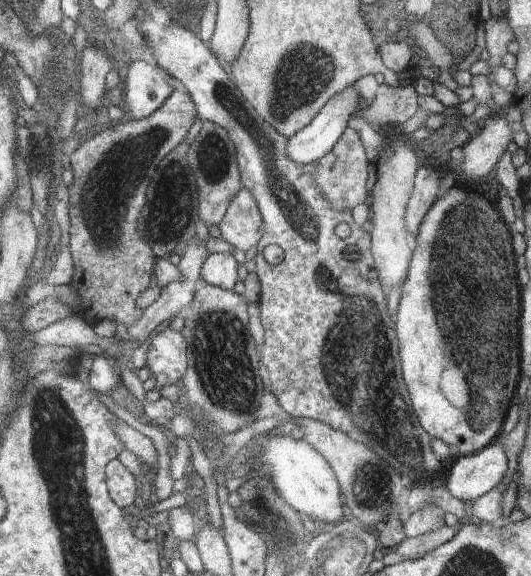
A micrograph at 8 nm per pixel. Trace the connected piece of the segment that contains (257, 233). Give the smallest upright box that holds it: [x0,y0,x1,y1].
[218,187,264,252]

